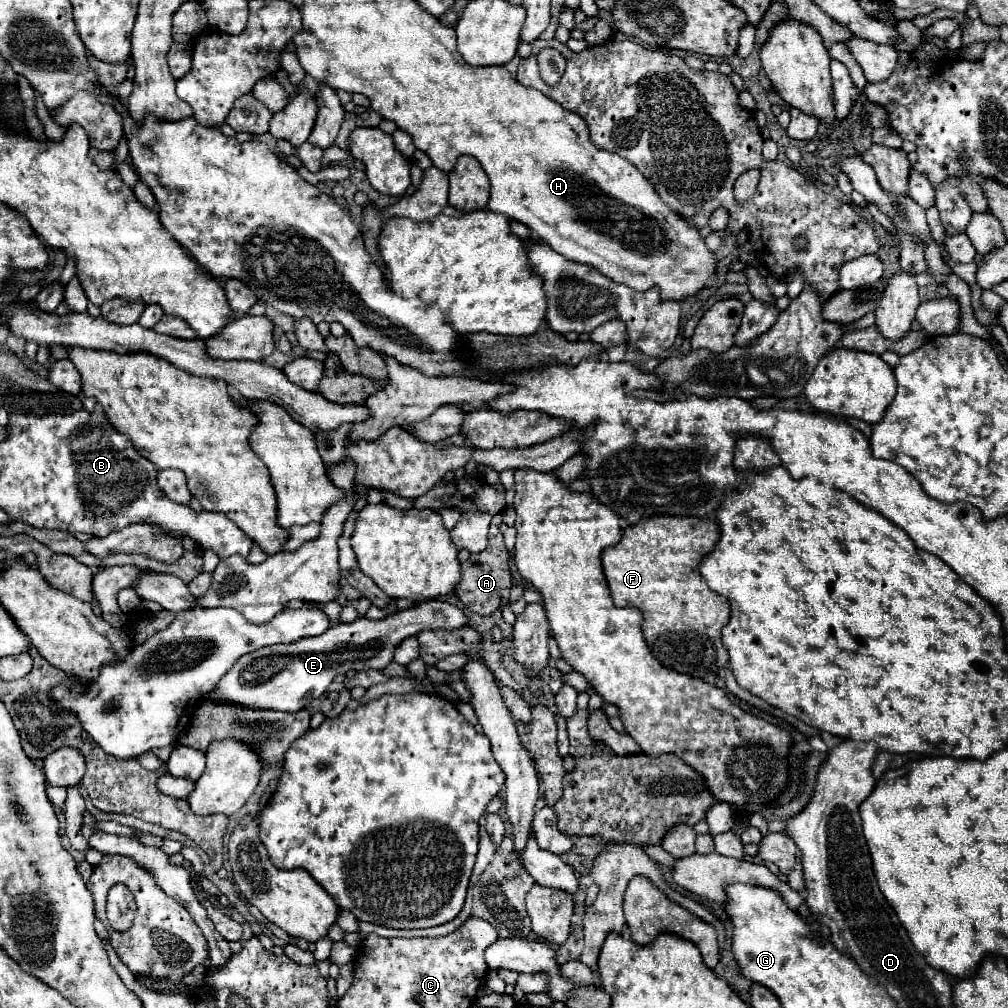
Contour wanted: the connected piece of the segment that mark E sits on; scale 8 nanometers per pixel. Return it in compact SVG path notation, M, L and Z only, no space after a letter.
M439 599L421 601L413 607L395 611L395 613L391 613L379 621L359 617L353 623L333 625L323 635L317 635L317 637L307 637L307 639L299 639L295 643L285 643L285 645L275 645L275 647L261 647L259 651L243 655L231 667L231 671L219 681L219 685L213 689L211 695L219 697L223 701L253 707L253 709L259 707L259 709L277 709L277 711L299 711L299 709L307 707L313 699L323 695L327 691L327 687L331 685L331 681L335 679L335 675L345 675L351 669L355 669L355 671L361 671L361 669L379 669L381 671L381 669L385 669L393 661L395 647L403 639L407 639L407 637L411 637L423 629L455 631L455 629L463 629L467 625L469 625L467 615L457 605L451 605L451 603L445 603Z

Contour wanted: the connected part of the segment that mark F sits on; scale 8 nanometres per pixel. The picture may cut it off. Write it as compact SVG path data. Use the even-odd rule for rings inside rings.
M657 515L641 519L639 523L627 527L617 545L603 549L601 563L603 573L613 597L613 603L619 607L637 607L643 613L643 637L651 653L669 669L707 679L719 673L727 665L729 655L721 643L721 629L729 621L729 601L723 595L717 595L705 585L697 565L707 555L719 539L719 525L711 519L699 517L675 517L675 515Z

